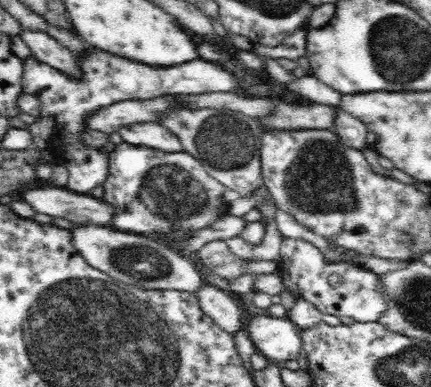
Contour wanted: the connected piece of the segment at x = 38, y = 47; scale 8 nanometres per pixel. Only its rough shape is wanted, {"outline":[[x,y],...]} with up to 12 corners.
{"outline":[[43,31],[18,34],[32,55],[75,79],[81,65],[73,51]]}

